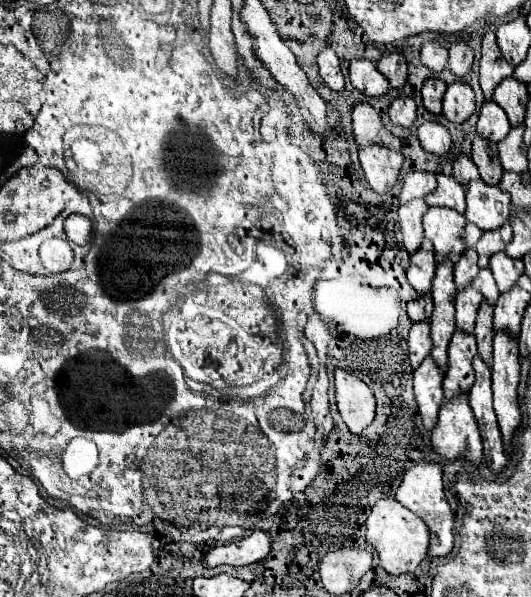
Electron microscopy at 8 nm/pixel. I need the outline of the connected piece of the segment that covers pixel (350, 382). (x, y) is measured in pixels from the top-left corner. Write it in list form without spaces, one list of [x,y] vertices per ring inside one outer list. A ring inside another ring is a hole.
[[[335,369],[337,409],[351,433],[359,435],[375,419],[375,397],[371,389],[355,375]]]

